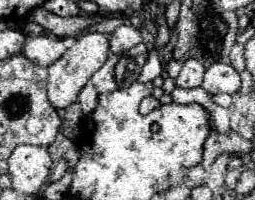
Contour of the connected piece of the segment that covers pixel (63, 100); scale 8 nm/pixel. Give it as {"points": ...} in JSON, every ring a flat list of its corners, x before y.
{"points":[[88,32,88,34,80,36,80,38,62,54,62,58,58,58,58,60,48,68,48,72,50,72,50,78,48,78,48,102,50,102,50,106,52,106,54,110,64,110,64,108,68,108,68,106,76,100,76,96,78,96,78,92,82,90,82,86,90,80,90,76,104,64,106,56,108,56,108,40,106,40,104,34,100,34,100,32]]}

